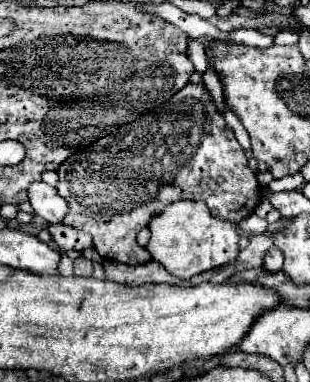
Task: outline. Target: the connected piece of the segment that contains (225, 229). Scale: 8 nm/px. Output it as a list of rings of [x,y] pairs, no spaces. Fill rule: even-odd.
[[[178,201],[168,205],[162,213],[150,219],[148,229],[150,241],[146,251],[152,255],[152,261],[164,265],[164,269],[178,279],[190,279],[208,269],[226,265],[238,255],[240,237],[234,223],[212,217],[208,205],[202,201]]]

